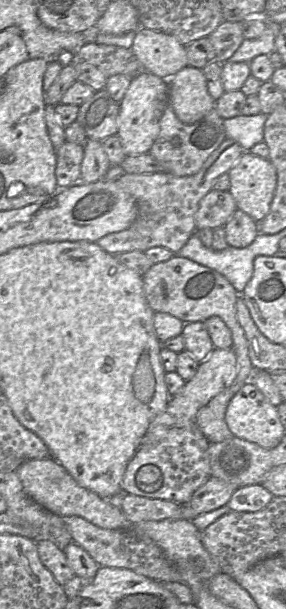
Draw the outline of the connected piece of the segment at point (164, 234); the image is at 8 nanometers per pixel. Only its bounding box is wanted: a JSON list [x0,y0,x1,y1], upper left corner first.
[96,138,243,255]

